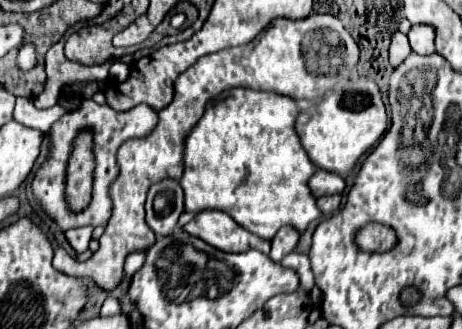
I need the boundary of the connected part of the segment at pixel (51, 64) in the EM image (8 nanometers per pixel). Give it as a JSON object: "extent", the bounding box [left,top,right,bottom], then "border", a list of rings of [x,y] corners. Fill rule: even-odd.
{"extent":[35,23,111,109],"border":[[[82,23],[70,27],[59,43],[55,43],[47,53],[45,53],[45,71],[47,71],[47,85],[41,95],[35,97],[35,107],[37,109],[49,109],[57,103],[59,93],[65,85],[73,83],[85,83],[85,81],[105,81],[109,77],[109,67],[111,63],[103,63],[97,67],[85,67],[81,63],[73,63],[63,55],[63,45],[71,33],[80,28]]]}

